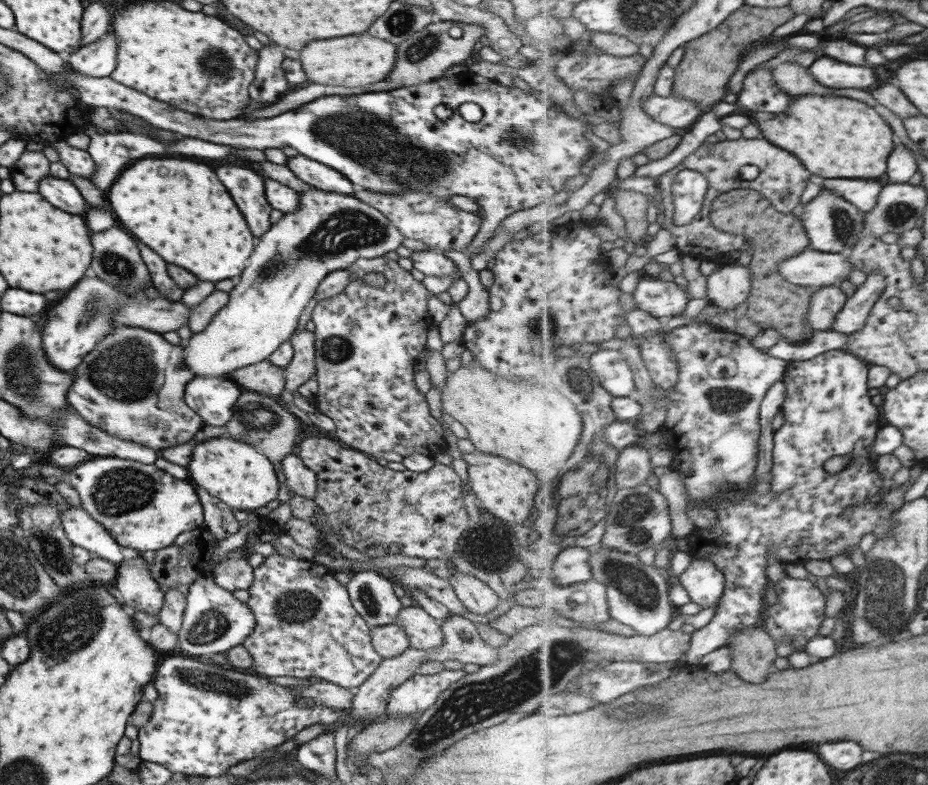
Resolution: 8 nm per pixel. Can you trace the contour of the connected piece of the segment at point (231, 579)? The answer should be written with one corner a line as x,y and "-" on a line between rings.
227,557
213,565
212,579
228,592
247,590
253,582
252,568
245,557

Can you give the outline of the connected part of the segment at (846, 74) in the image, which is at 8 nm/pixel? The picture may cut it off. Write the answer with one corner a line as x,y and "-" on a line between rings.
823,56
811,65
813,76
829,88
861,88
869,90
877,84
877,76
867,66
853,66
839,62
831,56

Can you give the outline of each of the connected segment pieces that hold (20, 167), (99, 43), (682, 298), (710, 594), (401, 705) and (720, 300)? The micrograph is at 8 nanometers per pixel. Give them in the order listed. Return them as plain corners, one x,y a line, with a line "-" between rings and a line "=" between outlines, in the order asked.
24,150
21,158
8,166
9,177
14,191
37,192
37,182
50,175
53,178
70,179
66,166
59,161
49,162
42,152
=
110,28
99,40
79,46
75,53
65,57
65,61
75,74
101,78
113,72
116,62
115,51
115,39
=
646,274
639,279
633,294
636,307
660,319
683,314
689,299
685,290
674,281
660,280
=
695,557
689,568
678,576
695,604
701,608
718,608
726,589
726,576
709,557
=
443,670
432,676
414,674
389,691
385,715
416,716
427,710
452,682
465,676
463,670
=
737,262
720,263
719,270
708,276
711,304
733,310
748,300
752,291
752,273
748,266

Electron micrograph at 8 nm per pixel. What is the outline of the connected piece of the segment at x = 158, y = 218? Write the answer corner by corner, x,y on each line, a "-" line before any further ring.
143,158
123,170
109,188
109,206
117,222
165,262
181,266
198,280
216,283
241,274
253,250
253,238
213,170
175,158

